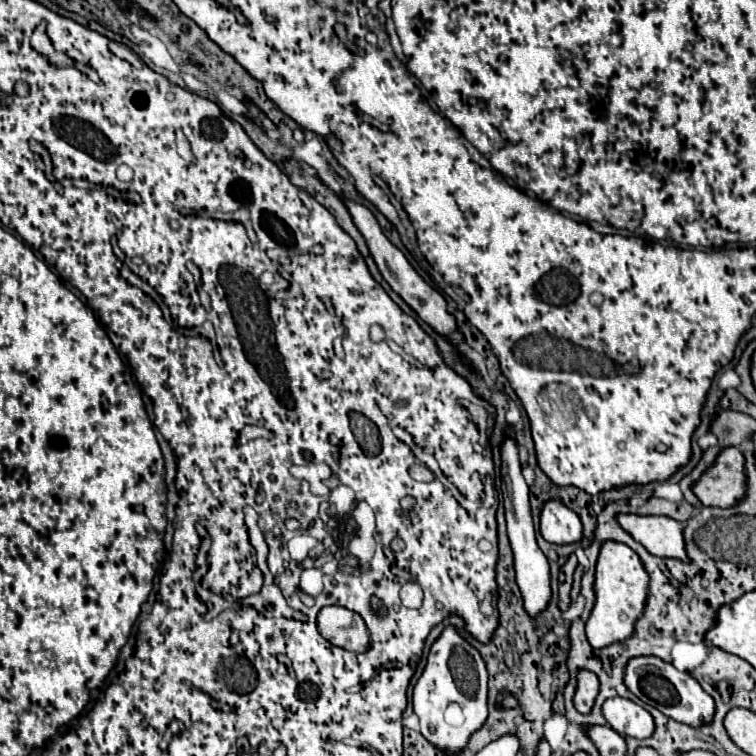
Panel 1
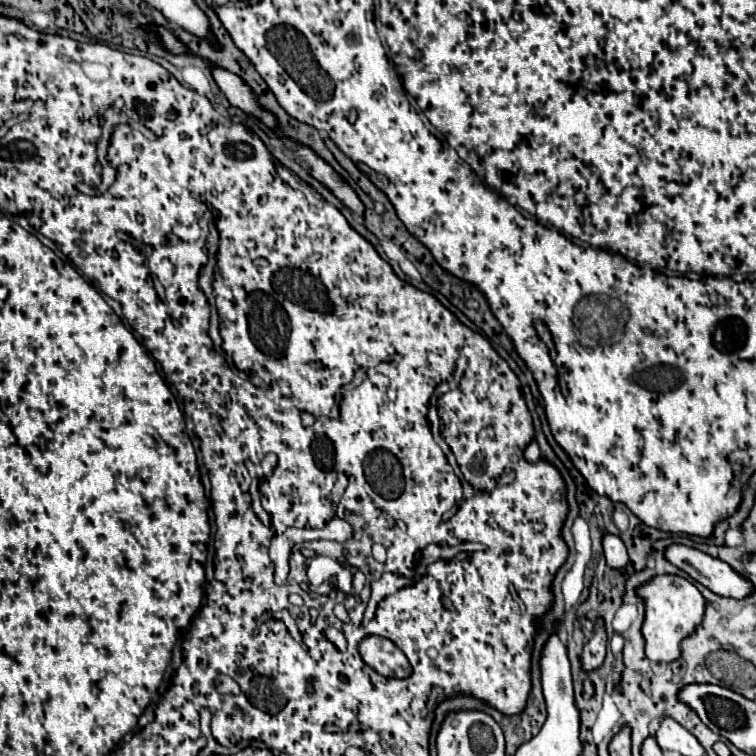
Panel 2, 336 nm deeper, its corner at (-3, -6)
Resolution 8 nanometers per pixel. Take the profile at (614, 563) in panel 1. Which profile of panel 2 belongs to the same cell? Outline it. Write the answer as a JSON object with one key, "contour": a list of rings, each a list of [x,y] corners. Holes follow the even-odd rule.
{"contour":[[[662,574],[652,576],[642,586],[636,588],[636,594],[644,600],[644,622],[642,622],[642,638],[644,652],[654,662],[672,662],[680,656],[680,640],[700,624],[704,616],[704,598],[698,588],[682,576]]]}

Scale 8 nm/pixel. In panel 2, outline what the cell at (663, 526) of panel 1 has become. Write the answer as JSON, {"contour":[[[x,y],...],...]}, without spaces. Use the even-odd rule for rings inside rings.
{"contour":[[[672,544],[666,548],[664,556],[670,564],[684,570],[688,576],[718,596],[746,598],[752,594],[752,584],[746,578],[740,578],[740,574],[736,574],[726,562],[712,558],[710,554],[690,546]]]}

